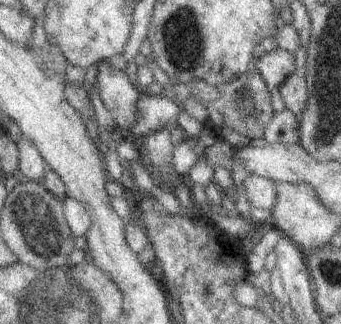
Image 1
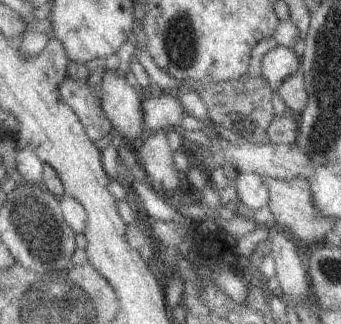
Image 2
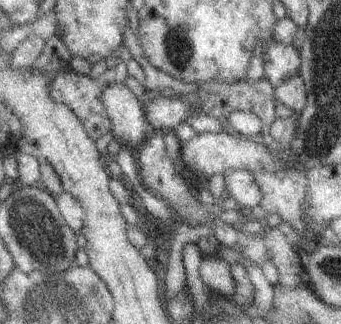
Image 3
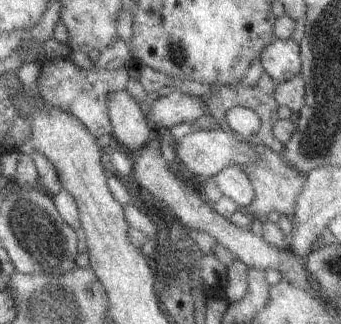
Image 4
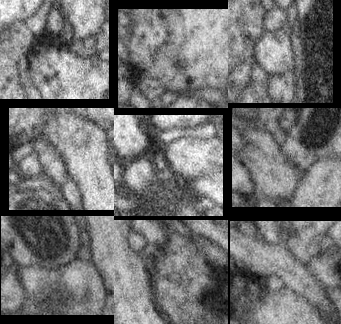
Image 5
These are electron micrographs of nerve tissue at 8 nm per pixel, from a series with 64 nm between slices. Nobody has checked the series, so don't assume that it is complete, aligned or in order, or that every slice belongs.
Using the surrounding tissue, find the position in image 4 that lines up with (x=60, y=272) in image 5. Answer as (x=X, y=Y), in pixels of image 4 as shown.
(x=60, y=281)

